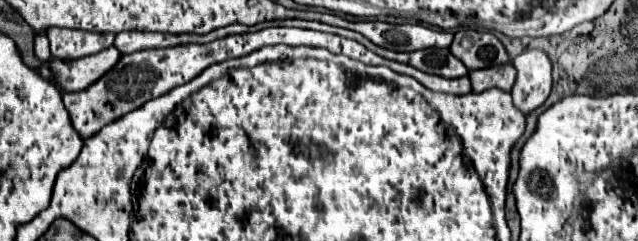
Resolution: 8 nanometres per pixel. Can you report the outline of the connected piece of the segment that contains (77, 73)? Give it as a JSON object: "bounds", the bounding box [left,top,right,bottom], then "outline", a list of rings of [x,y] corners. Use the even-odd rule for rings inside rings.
{"bounds":[51,46,121,92],"outline":[[[111,46],[99,54],[77,58],[77,60],[53,60],[51,68],[55,72],[55,84],[61,92],[81,92],[87,90],[97,78],[111,70],[121,58],[121,52]]]}

